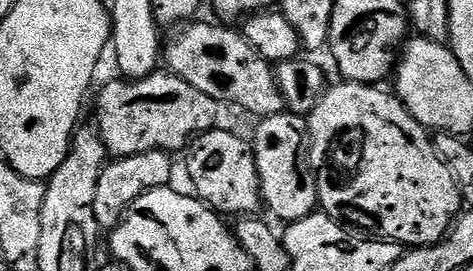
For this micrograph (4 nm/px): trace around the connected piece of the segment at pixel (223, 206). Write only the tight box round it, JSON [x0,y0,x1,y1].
[185,129,262,217]

